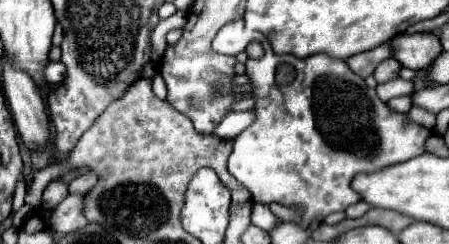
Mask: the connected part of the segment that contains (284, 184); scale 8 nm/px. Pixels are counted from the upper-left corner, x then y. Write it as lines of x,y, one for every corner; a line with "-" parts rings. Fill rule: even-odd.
241,20
223,26
227,40
223,38
219,44
215,36
215,52
237,54
251,40
259,40
265,50
259,60
247,60
257,120
233,138
233,152
229,156
229,172
251,192
255,202
301,206
305,210
303,222
311,224
317,216
325,218
361,200
351,190
355,174
375,172
425,152
423,144
431,130
409,122
407,114
391,114
375,90
363,78
355,76
343,60
329,54
313,54
309,58
275,54
271,42
261,32
249,36
245,28
233,24
241,24
-
241,38
245,46
239,42
-
281,64
289,64
295,70
295,78
289,84
275,80
277,66
-
363,84
365,100
357,100
363,98

